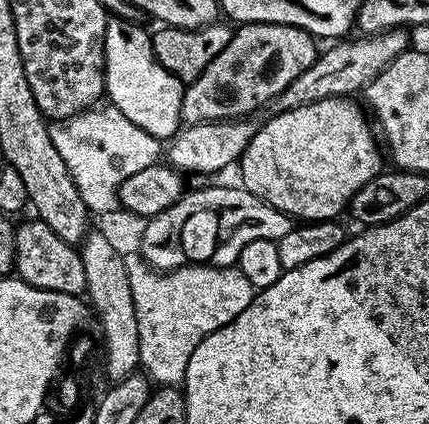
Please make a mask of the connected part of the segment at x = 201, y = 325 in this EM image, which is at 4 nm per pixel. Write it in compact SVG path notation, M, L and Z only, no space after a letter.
M186 263L185 267L174 272L159 272L148 266L130 267L129 285L131 298L135 302L135 322L139 326L139 358L144 375L157 386L177 386L184 381L187 362L191 362L191 354L195 354L195 346L207 338L207 334L215 334L227 322L235 322L247 306L251 306L255 290L247 278L236 266L215 268L212 264Z

